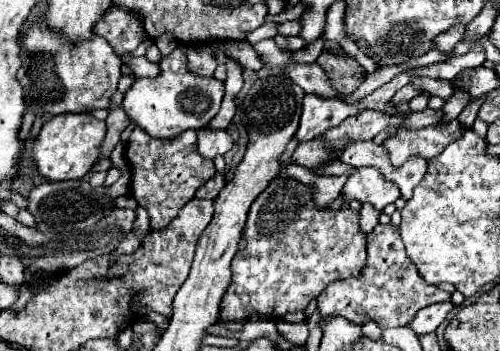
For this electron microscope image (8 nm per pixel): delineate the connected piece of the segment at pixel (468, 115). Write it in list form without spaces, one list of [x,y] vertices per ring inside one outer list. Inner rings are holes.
[[[483,97],[473,99],[471,105],[469,105],[467,109],[463,109],[463,113],[457,117],[459,123],[461,123],[461,125],[473,125],[473,121],[475,121],[475,117],[477,117],[477,111],[479,111],[481,103],[483,103]]]

